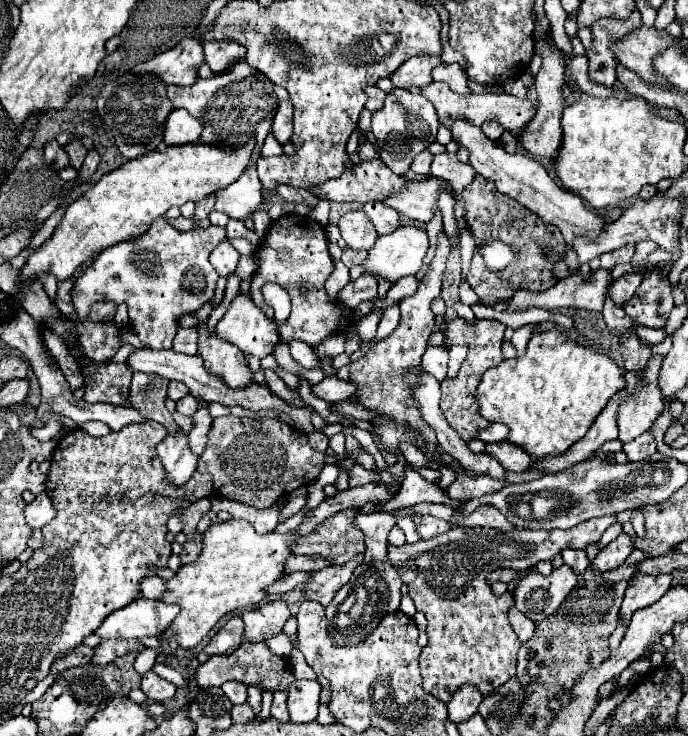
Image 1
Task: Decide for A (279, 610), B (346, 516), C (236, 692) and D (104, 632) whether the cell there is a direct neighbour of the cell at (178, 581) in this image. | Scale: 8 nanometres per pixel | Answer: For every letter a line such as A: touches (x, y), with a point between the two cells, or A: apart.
A: touches (254, 607)
B: touches (292, 545)
C: apart
D: touches (175, 617)

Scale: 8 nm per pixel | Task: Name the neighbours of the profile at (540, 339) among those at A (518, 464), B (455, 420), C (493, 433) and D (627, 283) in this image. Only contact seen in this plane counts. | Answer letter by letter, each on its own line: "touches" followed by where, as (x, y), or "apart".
A: touches (520, 447)
B: touches (478, 386)
C: touches (504, 425)
D: apart

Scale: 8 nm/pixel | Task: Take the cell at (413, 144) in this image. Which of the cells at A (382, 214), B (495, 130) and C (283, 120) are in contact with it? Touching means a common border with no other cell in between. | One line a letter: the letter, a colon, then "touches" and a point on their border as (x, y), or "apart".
A: apart
B: apart
C: apart

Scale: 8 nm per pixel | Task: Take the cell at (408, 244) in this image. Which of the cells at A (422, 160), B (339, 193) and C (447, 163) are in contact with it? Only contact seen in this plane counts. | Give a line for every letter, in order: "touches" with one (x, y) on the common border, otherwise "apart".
A: apart
B: apart
C: apart

